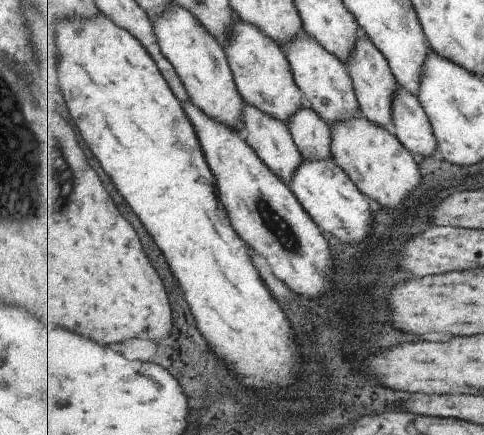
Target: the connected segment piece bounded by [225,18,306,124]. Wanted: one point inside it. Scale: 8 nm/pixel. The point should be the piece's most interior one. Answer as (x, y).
(260, 66)

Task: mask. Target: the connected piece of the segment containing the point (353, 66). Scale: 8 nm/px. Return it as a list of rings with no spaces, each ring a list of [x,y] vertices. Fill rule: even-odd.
[[[361,32],[356,41],[353,53],[346,62],[349,75],[356,88],[356,96],[360,103],[361,114],[369,117],[388,130],[393,129],[393,102],[399,86],[386,55],[368,38],[367,34]]]

